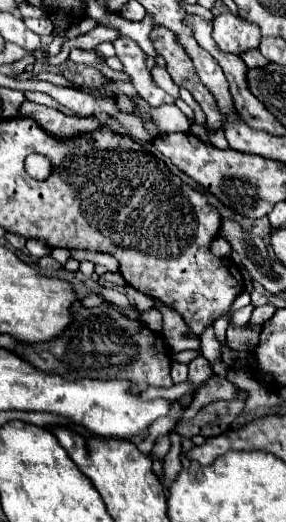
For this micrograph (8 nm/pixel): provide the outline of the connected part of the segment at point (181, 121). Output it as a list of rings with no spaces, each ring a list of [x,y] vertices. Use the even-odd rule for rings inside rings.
[[[175,103],[151,107],[149,117],[161,133],[189,133],[189,121]]]

